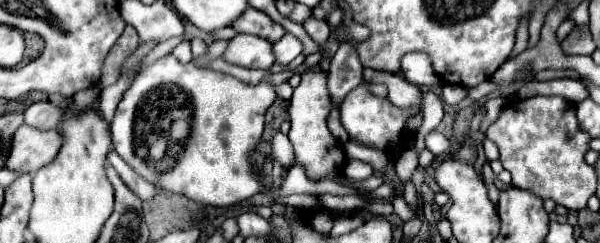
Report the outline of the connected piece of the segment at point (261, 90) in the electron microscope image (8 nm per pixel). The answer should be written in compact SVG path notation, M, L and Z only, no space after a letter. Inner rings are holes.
M172 54L160 58L158 62L154 62L152 66L148 66L136 80L134 84L130 86L130 90L124 94L124 98L120 100L118 108L116 108L116 114L112 118L112 142L114 142L114 150L148 182L154 182L154 184L160 184L164 190L170 190L174 194L184 194L188 196L190 200L196 200L200 204L206 204L206 206L232 206L236 202L242 202L250 196L254 196L256 192L262 190L262 184L252 176L252 168L250 168L250 162L248 162L248 152L260 142L260 136L262 136L262 130L264 130L264 114L266 110L274 104L276 100L276 92L274 88L268 84L268 82L262 82L262 84L256 84L256 86L250 86L250 84L244 84L240 82L238 78L232 78L228 74L222 74L222 72L214 72L210 68L198 68L194 66L192 62L188 64L182 64L178 62ZM160 134L166 134L166 154L162 160L152 160L148 154L146 156L140 156L138 150L140 148L148 148L150 150L150 144L154 144L158 140Z

